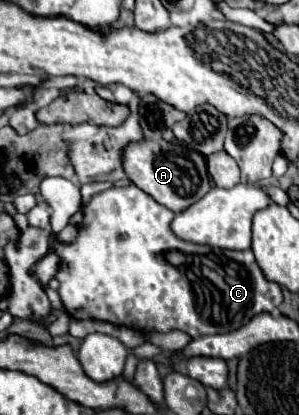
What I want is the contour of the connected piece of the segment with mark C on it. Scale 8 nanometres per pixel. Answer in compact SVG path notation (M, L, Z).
M136 185L110 187L110 189L94 195L90 199L90 203L86 205L86 209L84 209L84 219L78 225L78 237L76 237L76 241L70 243L70 245L60 245L54 239L54 247L56 247L56 253L60 257L60 267L58 267L58 273L56 273L56 279L60 281L58 293L60 293L62 301L64 301L64 307L68 311L68 315L74 317L74 319L108 321L108 323L114 323L114 325L124 325L124 327L142 331L142 333L150 333L150 331L162 331L162 333L166 333L166 331L172 331L172 329L180 329L180 331L186 331L192 337L202 337L202 335L228 333L232 329L240 329L240 325L246 325L256 313L274 313L274 311L278 311L278 307L282 303L282 289L280 289L278 283L268 281L264 277L264 273L258 267L258 263L254 259L254 253L250 249L248 251L230 251L230 249L220 249L220 247L214 249L214 247L208 247L208 245L196 245L196 243L182 241L170 229L172 217L174 217L174 213L168 207L156 203L148 193L144 193Z

